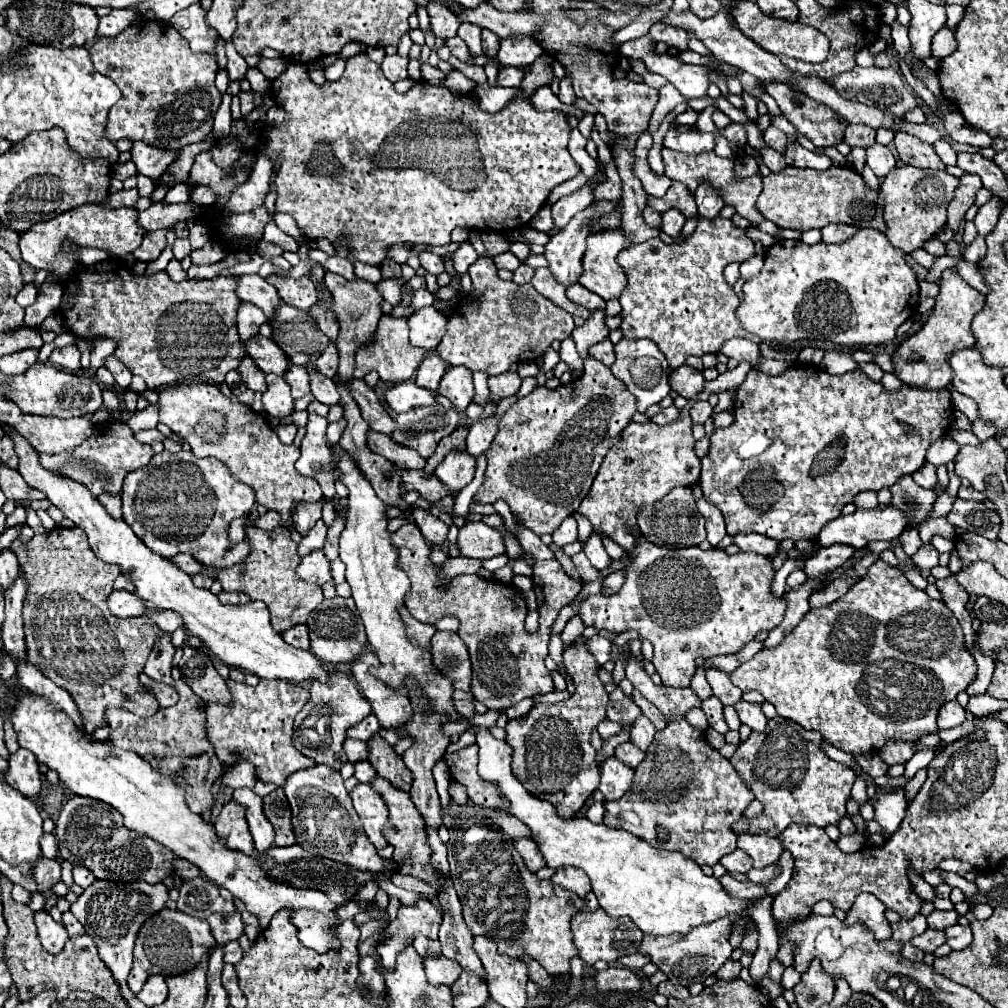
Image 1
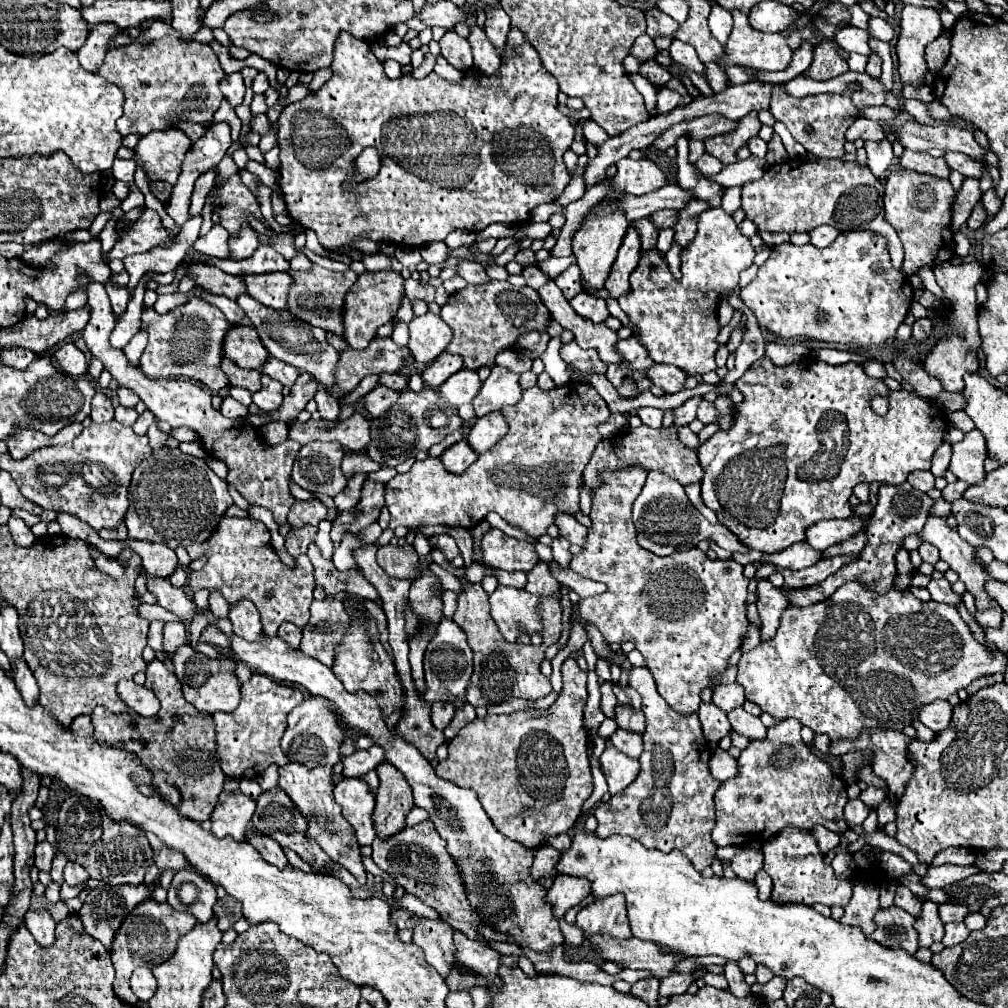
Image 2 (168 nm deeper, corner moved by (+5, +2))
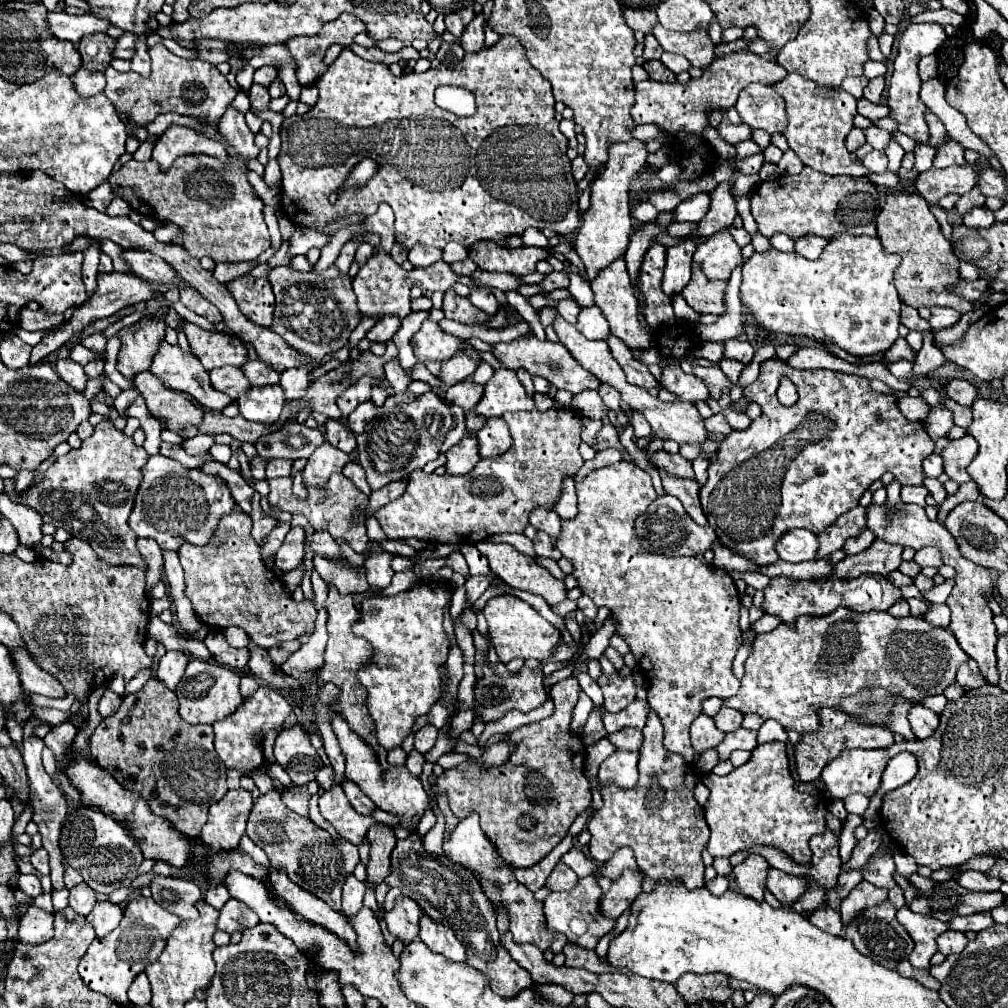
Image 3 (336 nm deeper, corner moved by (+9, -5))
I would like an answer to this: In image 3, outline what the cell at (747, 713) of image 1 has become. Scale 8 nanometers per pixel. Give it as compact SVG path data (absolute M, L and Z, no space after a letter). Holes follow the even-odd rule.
M737 729L725 735L725 739L715 747L719 753L719 761L727 761L729 755L735 749L743 749L743 751L753 751L757 747L757 733L749 731L749 729Z

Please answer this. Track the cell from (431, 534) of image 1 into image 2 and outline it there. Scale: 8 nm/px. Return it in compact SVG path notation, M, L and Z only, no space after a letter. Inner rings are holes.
M435 534L435 536L427 536L429 540L429 546L431 548L437 548L443 552L443 556L447 560L453 560L457 554L459 554L459 548L455 544L455 540L449 536L449 534Z

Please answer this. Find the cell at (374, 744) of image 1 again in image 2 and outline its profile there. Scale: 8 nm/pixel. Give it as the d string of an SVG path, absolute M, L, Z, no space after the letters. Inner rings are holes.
M383 762L375 768L379 774L379 790L377 790L377 804L375 804L375 828L377 834L387 838L405 826L405 818L415 806L411 796L411 786L403 780L403 774L391 764Z

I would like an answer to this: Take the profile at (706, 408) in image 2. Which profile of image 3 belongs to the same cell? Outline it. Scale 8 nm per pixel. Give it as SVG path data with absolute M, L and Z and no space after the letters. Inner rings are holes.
M713 415L711 419L705 419L705 427L707 427L707 431L709 433L723 433L723 435L729 435L733 429L731 429L731 425L727 423L727 419L725 419L725 415Z

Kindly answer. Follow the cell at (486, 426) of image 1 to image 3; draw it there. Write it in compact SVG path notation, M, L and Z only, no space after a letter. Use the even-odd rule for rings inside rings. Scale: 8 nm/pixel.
M501 417L487 419L485 427L477 433L479 455L481 457L499 457L511 447L511 435L507 423Z

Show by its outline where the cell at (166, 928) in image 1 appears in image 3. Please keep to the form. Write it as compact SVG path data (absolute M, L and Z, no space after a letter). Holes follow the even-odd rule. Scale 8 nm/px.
M133 897L125 909L123 919L117 925L115 931L111 931L105 937L97 937L83 959L79 961L79 975L97 993L107 995L121 1007L129 1007L127 989L133 983L133 979L147 967L147 963L153 963L161 951L165 949L165 941L171 935L171 931L179 925L179 917L165 911L161 905L157 905L151 897Z

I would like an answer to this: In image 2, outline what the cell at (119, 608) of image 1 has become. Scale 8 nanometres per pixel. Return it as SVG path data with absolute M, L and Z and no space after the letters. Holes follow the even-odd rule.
M141 602L141 604L137 606L137 614L143 616L143 618L147 618L149 622L151 622L151 620L163 620L163 622L167 622L167 620L177 620L171 612L167 612L167 610L161 608L159 604L145 604L145 602Z

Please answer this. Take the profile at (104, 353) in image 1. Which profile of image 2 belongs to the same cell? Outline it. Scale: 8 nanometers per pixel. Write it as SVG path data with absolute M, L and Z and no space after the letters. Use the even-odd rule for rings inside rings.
M145 276L139 280L133 298L127 304L125 314L117 320L117 326L111 332L111 346L113 348L125 348L127 342L139 332L139 320L141 320L141 310L143 310L143 294L145 294Z

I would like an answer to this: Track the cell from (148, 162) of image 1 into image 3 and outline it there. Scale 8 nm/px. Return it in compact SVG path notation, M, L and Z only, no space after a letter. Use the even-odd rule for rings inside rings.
M171 125L163 133L163 137L157 141L153 149L153 159L161 165L163 171L167 171L177 157L198 153L213 155L223 161L227 159L227 153L217 139L205 137L201 131L191 129L191 127Z

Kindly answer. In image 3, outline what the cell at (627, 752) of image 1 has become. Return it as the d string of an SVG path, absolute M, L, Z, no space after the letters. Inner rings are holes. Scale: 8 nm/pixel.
M629 727L629 729L623 729L623 731L615 731L607 737L617 749L625 749L625 751L639 751L641 743L643 743L643 733L641 729L635 729L635 727Z

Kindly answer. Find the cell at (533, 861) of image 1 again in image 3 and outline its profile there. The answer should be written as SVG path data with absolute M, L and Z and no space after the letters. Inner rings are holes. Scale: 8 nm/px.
M559 861L553 869L553 873L549 875L545 887L551 889L551 891L569 891L569 889L575 887L577 881L579 881L579 877L575 875L575 871Z

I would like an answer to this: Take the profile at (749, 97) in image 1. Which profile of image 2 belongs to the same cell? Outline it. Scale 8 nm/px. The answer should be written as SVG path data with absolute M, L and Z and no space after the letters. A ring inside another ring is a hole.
M821 40L813 50L813 62L801 76L815 80L829 80L849 70L849 64L839 56L839 44L835 40Z

